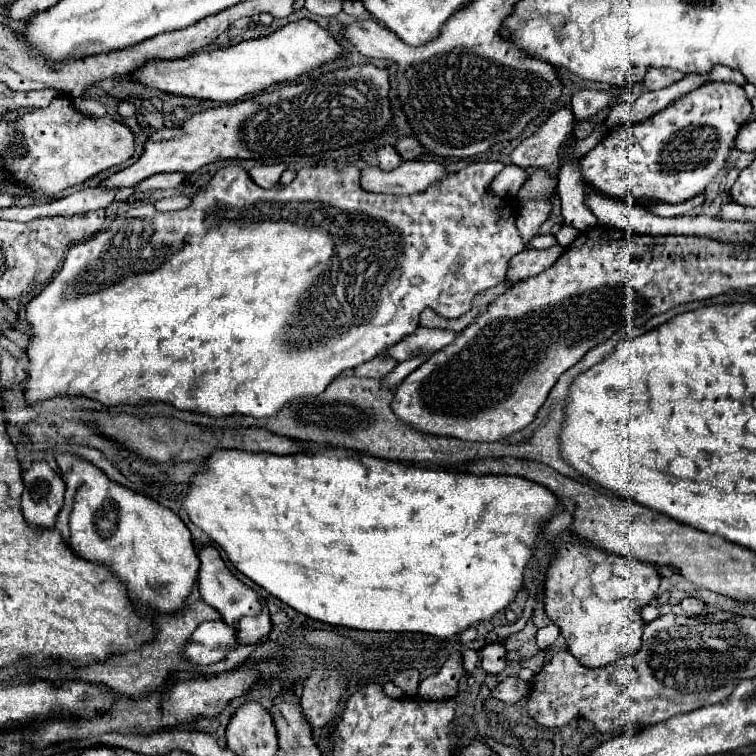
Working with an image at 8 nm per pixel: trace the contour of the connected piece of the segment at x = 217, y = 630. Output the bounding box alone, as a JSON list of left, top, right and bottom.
[184,622,238,664]

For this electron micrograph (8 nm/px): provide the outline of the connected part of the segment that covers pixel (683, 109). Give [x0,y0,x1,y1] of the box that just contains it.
[580,82,752,206]

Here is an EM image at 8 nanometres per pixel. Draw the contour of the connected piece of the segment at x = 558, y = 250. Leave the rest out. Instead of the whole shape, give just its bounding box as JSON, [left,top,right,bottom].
[508,246,562,282]

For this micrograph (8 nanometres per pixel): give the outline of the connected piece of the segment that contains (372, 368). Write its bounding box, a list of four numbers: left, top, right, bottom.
[354,354,398,378]

